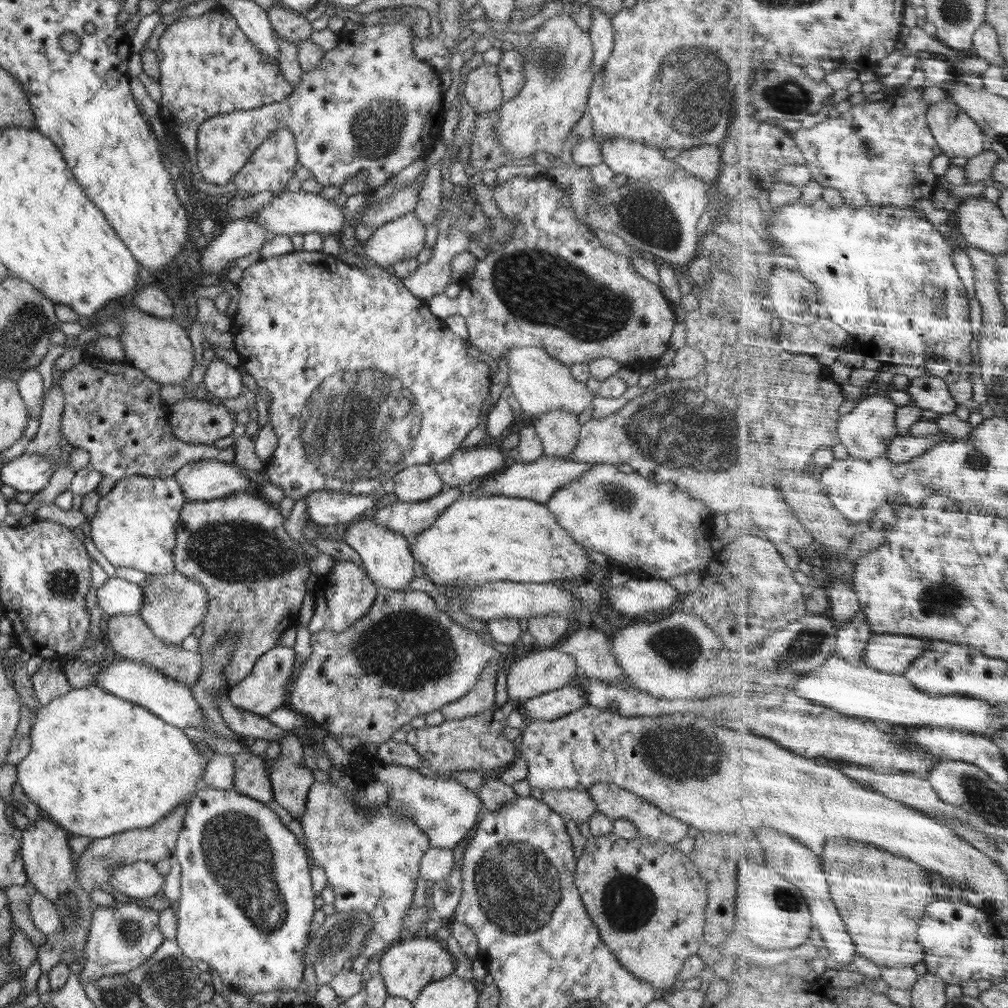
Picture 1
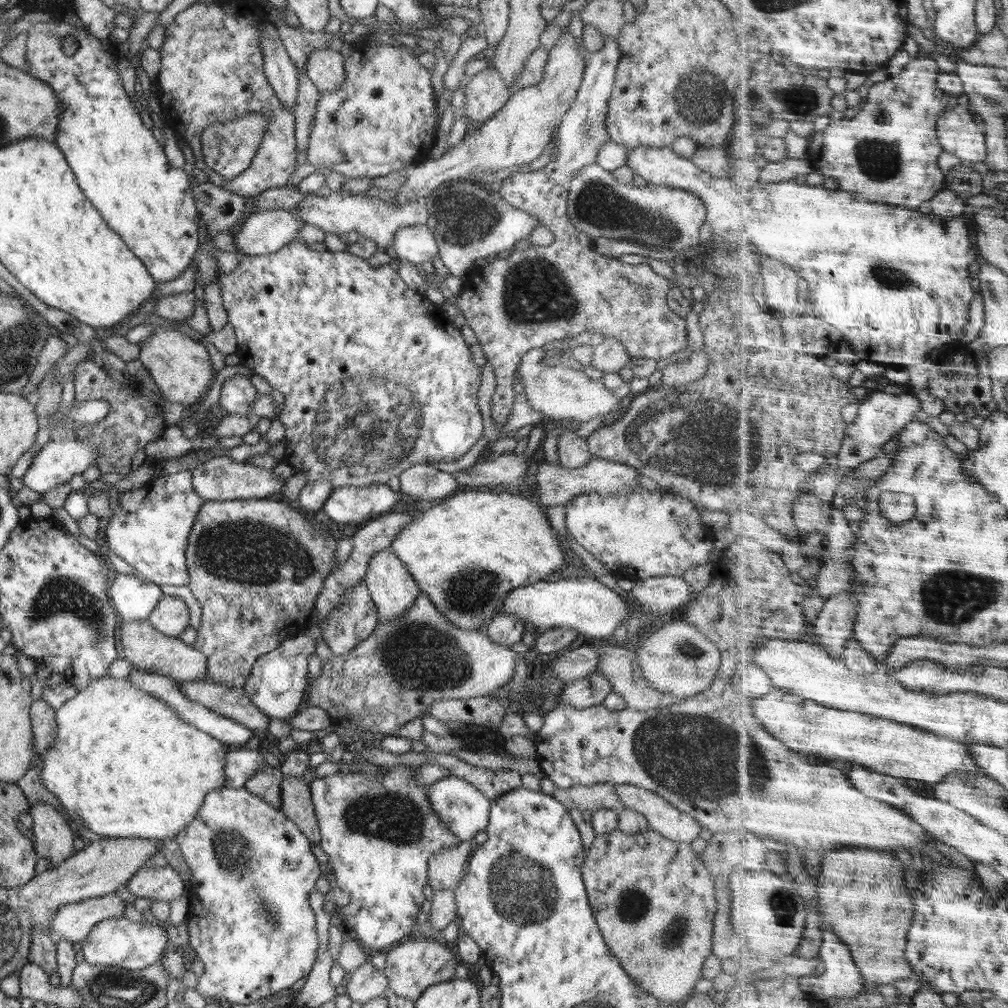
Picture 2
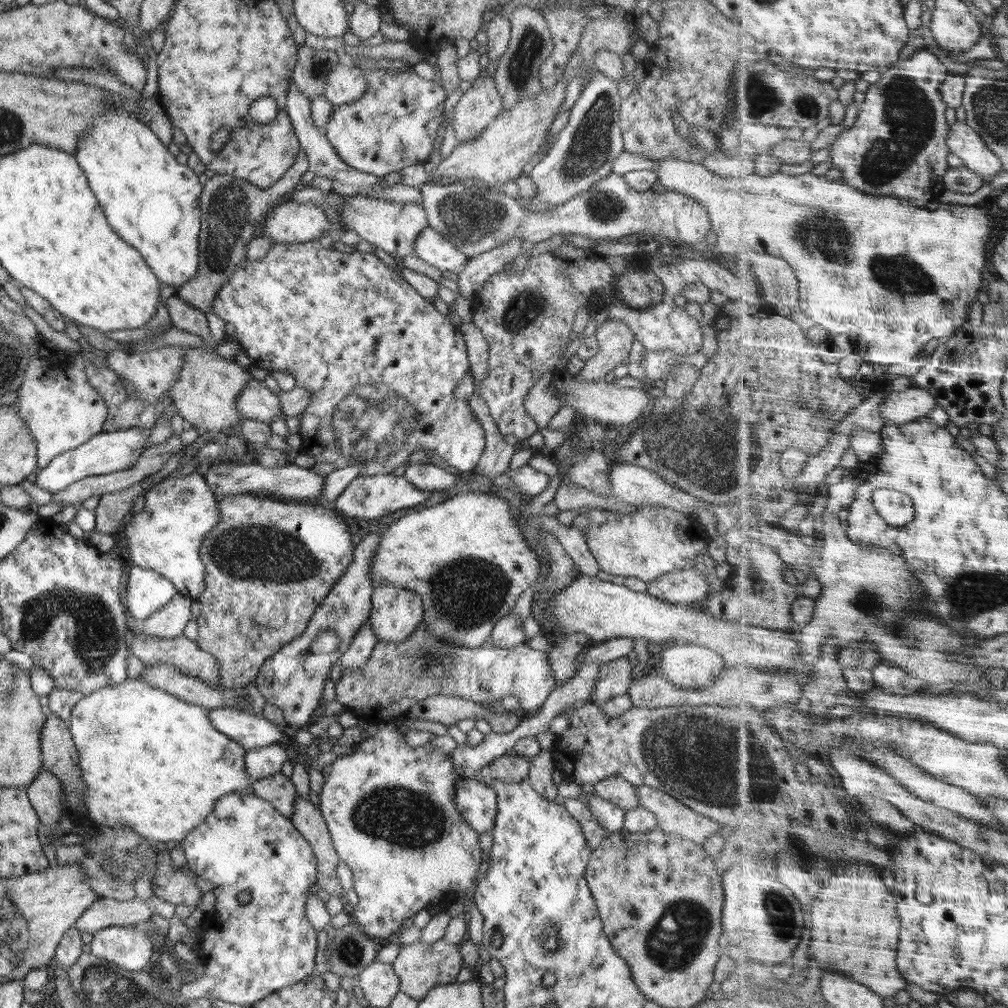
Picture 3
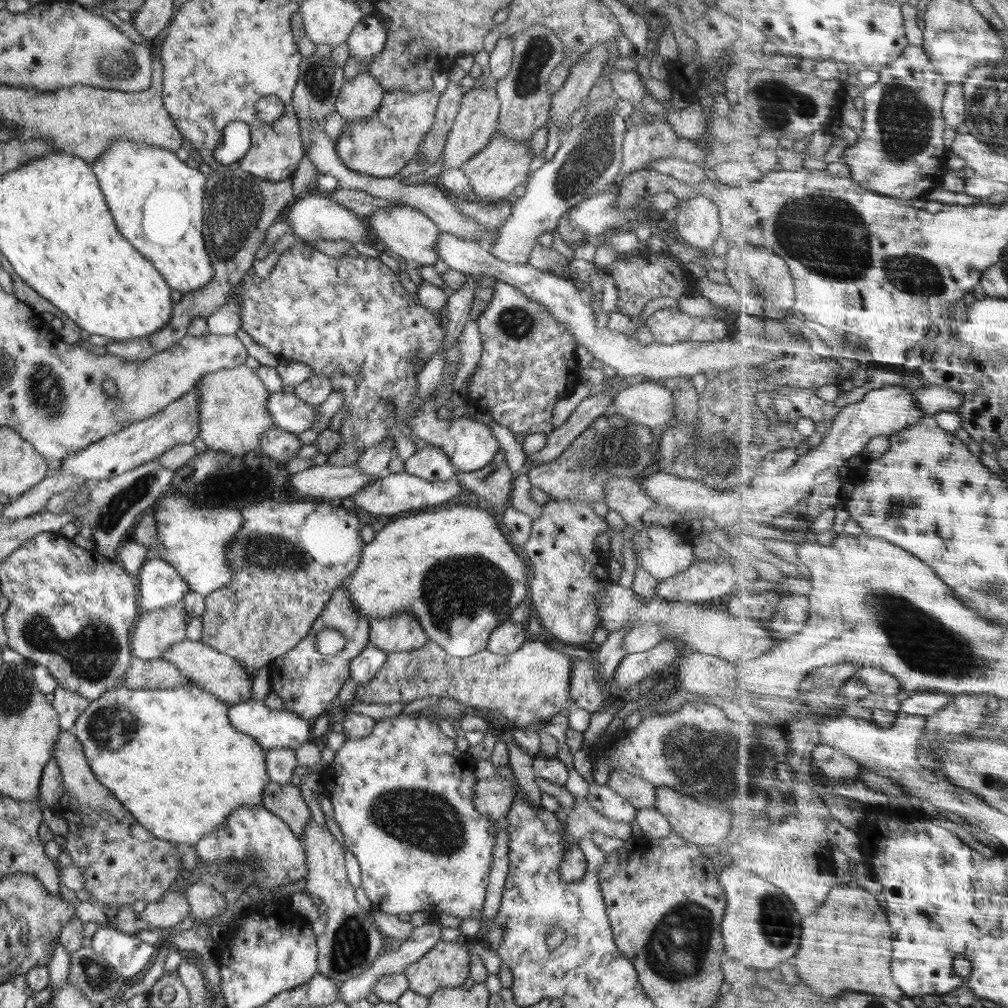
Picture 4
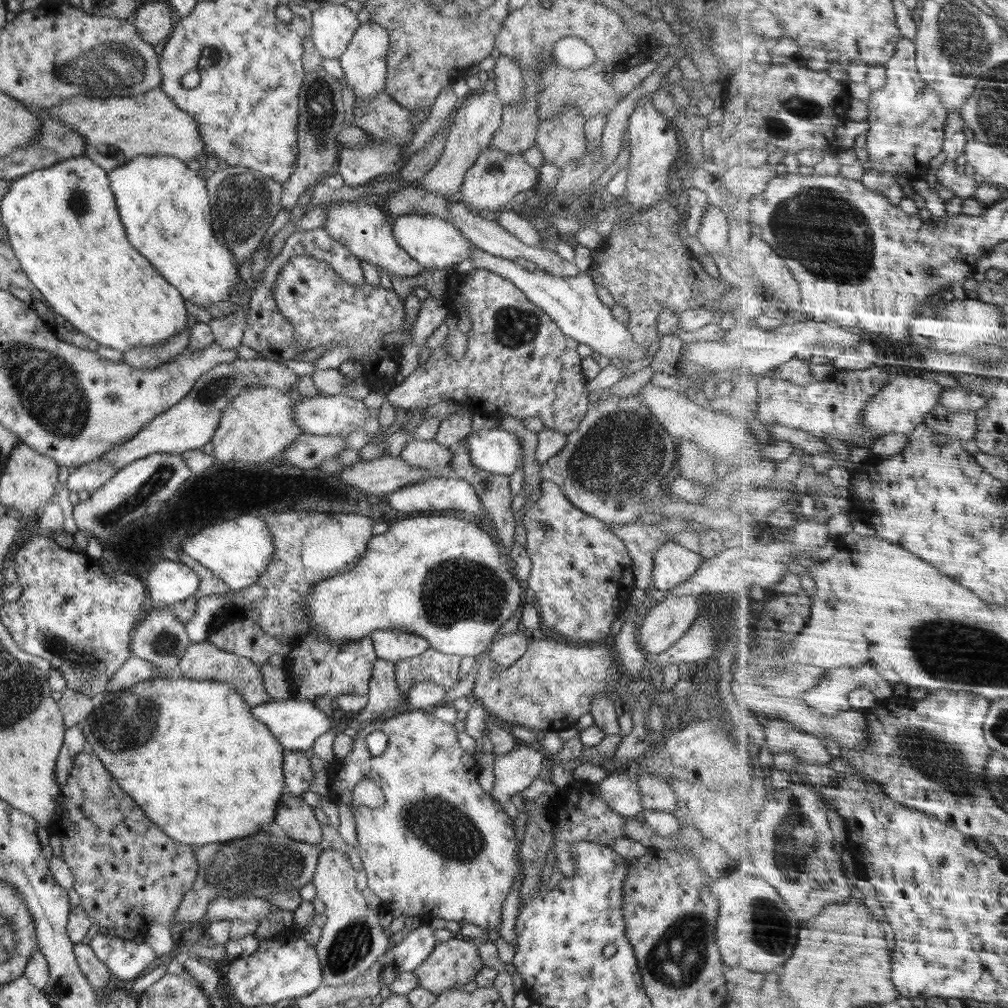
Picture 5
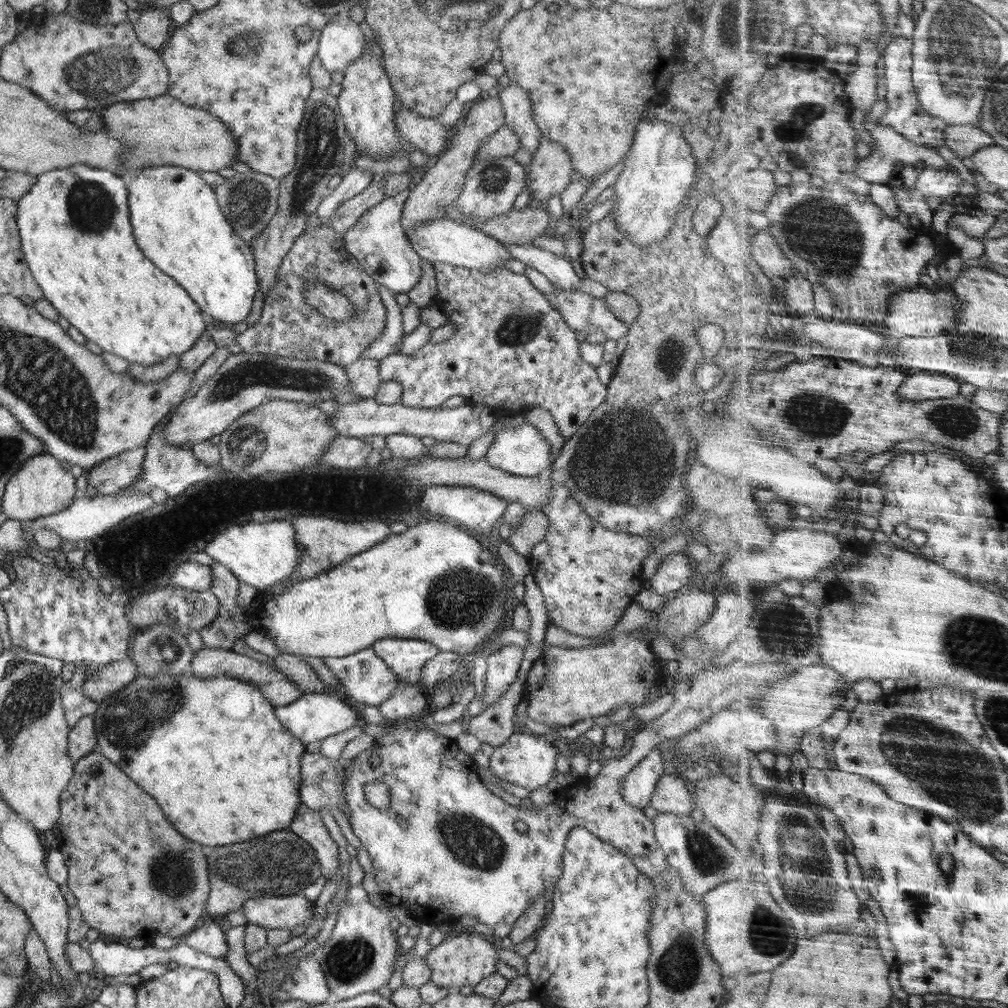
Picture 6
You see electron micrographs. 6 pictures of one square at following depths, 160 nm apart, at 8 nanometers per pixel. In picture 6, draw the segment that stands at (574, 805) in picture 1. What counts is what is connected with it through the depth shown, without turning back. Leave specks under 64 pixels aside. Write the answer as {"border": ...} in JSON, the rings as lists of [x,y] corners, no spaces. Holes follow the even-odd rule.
{"border":[[[670,771],[658,780],[649,806],[658,813],[690,815],[697,803],[697,800],[693,799],[691,788],[686,779]]]}

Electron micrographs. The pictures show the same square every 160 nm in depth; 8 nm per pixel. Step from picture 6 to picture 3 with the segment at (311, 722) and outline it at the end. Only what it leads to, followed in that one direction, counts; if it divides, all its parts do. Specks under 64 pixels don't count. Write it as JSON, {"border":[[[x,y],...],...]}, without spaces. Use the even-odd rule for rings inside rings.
{"border":[[[238,708],[209,709],[213,728],[234,740],[246,751],[282,741],[289,736],[281,724],[268,722],[260,714],[242,712]]]}

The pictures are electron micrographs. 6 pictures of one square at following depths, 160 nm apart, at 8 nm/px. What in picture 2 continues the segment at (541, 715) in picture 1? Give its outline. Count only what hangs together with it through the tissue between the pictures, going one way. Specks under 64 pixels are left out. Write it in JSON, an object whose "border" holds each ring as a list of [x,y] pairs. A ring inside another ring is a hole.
{"border":[[[595,671],[587,677],[566,684],[559,696],[559,704],[588,708],[602,704],[604,697],[612,691],[610,681],[601,672]]]}

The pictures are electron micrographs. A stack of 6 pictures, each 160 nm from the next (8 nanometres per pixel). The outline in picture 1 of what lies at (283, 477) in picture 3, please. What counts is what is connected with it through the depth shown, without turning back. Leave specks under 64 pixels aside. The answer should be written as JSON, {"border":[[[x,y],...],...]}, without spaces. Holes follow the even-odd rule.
{"border":[[[216,459],[180,467],[173,476],[188,501],[207,501],[237,492],[247,492],[250,479],[234,463]]]}

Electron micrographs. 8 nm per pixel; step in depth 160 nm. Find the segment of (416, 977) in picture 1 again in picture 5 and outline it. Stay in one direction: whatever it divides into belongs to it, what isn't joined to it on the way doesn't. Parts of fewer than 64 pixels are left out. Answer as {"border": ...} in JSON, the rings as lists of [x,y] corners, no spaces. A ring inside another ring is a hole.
{"border":[[[455,935],[446,942],[436,943],[431,953],[413,970],[419,980],[419,987],[432,994],[446,989],[460,989],[475,980],[476,973],[484,966],[480,958],[477,941]]]}

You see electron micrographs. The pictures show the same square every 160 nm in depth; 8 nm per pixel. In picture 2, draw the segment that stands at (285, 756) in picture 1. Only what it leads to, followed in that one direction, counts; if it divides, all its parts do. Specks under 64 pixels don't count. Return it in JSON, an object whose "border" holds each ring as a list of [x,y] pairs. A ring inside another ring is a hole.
{"border":[[[284,776],[281,812],[304,834],[310,844],[320,845],[322,837],[311,800],[311,789],[303,780]]]}

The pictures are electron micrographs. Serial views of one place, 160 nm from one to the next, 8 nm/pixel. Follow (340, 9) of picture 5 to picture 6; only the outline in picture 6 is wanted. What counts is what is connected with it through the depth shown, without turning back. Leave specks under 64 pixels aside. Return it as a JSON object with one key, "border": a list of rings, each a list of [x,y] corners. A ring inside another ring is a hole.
{"border":[[[336,15],[322,27],[317,57],[328,72],[338,72],[365,51],[366,40],[359,24],[349,16]]]}

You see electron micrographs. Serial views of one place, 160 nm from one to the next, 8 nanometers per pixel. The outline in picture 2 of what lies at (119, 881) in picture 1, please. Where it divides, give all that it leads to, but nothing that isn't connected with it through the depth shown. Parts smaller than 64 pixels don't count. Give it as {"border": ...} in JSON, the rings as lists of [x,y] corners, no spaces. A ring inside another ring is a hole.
{"border":[[[170,865],[140,867],[127,882],[127,889],[138,898],[164,900],[169,903],[186,894],[180,875]]]}

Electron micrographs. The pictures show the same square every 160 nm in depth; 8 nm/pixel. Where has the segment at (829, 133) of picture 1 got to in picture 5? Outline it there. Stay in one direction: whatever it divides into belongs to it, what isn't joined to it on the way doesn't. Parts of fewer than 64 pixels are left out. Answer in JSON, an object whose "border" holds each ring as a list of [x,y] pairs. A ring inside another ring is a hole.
{"border":[[[903,38],[896,56],[884,65],[887,83],[873,91],[868,100],[871,129],[867,150],[873,167],[867,170],[862,181],[874,192],[884,193],[895,205],[907,196],[896,177],[906,178],[912,174],[923,177],[931,169],[930,162],[945,151],[946,127],[950,120],[941,94],[929,86],[919,71],[918,56],[916,41]]]}

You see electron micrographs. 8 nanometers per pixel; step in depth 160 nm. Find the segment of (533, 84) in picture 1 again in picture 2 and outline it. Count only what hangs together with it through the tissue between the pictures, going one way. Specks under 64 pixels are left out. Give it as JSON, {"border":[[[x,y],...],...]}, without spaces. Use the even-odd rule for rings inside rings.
{"border":[[[568,30],[564,31],[551,48],[548,60],[544,65],[542,80],[535,85],[522,87],[512,92],[511,98],[504,106],[492,115],[492,118],[485,120],[475,131],[475,134],[465,136],[456,146],[452,146],[439,159],[428,158],[419,165],[410,165],[405,168],[407,171],[406,181],[396,189],[394,205],[398,202],[408,202],[409,200],[422,201],[434,189],[438,188],[446,181],[473,179],[480,172],[493,173],[502,169],[522,169],[528,166],[533,160],[538,159],[544,152],[546,145],[552,141],[552,132],[563,121],[566,111],[572,106],[576,99],[576,94],[583,81],[585,62],[583,60],[585,49],[581,49],[576,42],[574,35]]]}

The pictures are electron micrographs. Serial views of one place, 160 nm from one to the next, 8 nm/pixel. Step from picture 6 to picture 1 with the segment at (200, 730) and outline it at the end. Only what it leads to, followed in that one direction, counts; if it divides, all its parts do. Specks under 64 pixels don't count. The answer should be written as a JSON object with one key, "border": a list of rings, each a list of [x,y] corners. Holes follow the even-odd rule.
{"border":[[[93,684],[78,689],[71,688],[66,694],[43,705],[37,712],[36,722],[31,728],[30,740],[30,752],[23,761],[16,765],[17,782],[28,799],[40,807],[41,814],[48,816],[50,820],[60,825],[70,837],[85,836],[92,839],[102,839],[127,830],[150,828],[152,825],[158,824],[160,820],[164,819],[164,816],[174,812],[178,806],[189,804],[190,800],[196,796],[197,790],[202,786],[202,778],[204,778],[205,768],[210,758],[208,753],[199,753],[198,749],[194,748],[192,740],[186,737],[182,728],[172,726],[139,704],[112,696],[103,688],[98,688]]]}

